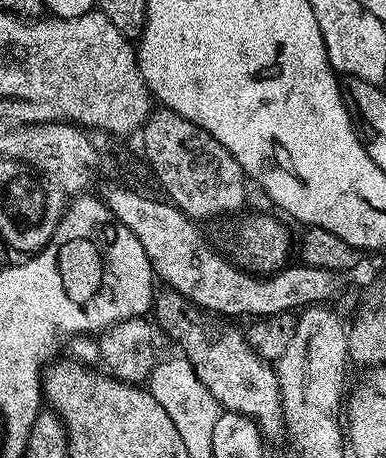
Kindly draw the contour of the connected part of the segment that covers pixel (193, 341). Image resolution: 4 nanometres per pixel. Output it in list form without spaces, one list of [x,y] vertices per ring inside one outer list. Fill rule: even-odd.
[[[166,288],[162,291],[154,299],[153,317],[161,329],[163,326],[182,345],[181,353],[187,362],[194,365],[200,384],[204,384],[204,388],[212,392],[212,396],[223,411],[250,417],[262,431],[264,439],[271,440],[278,437],[281,439],[286,425],[282,415],[277,369],[271,363],[265,362],[259,354],[252,352],[241,329],[209,334],[202,326],[190,326],[190,311],[192,311],[190,302],[172,289]]]

